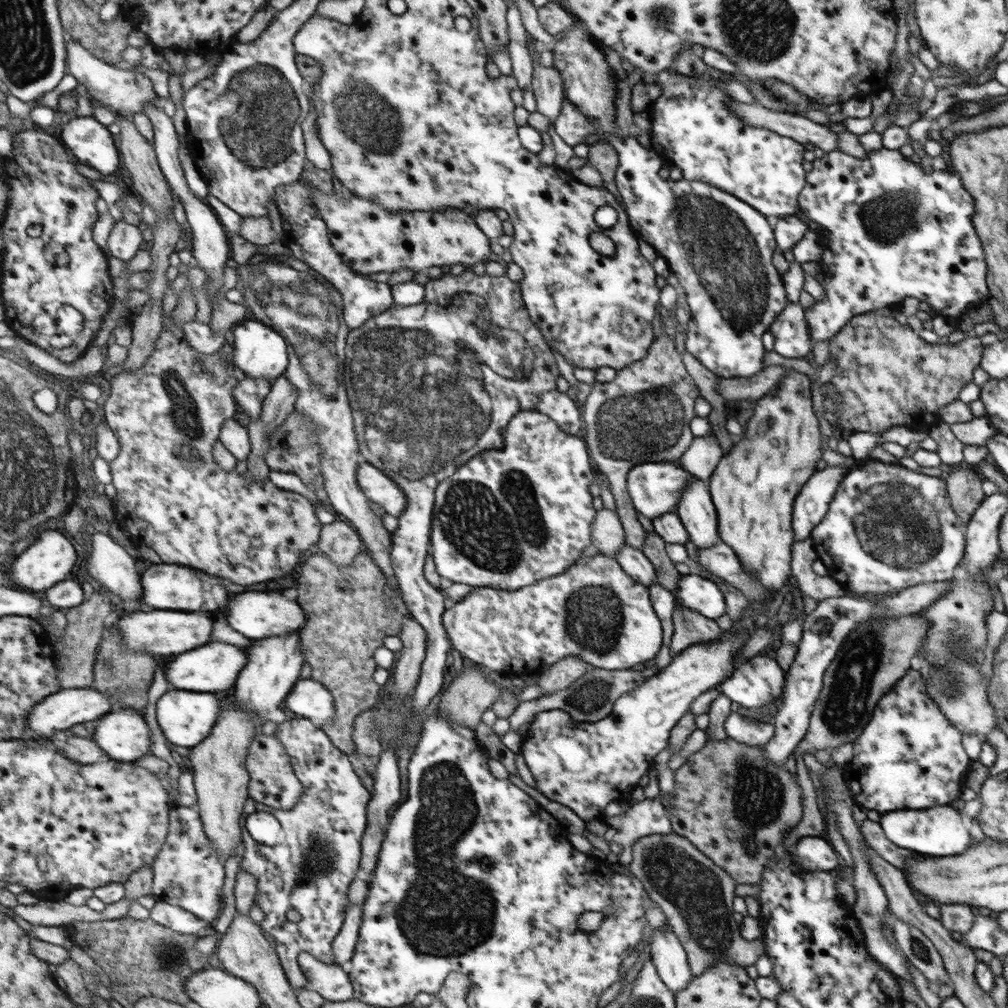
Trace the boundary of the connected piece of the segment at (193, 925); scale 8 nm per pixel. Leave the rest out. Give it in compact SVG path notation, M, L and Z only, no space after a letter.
M159 902L150 912L150 917L156 922L169 926L180 933L198 935L212 931L212 924L202 920L198 914L194 914L182 906Z

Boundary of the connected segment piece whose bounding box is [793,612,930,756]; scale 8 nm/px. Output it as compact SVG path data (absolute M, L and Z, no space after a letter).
M914 613L906 616L880 616L874 620L866 620L850 630L850 634L844 638L842 646L823 675L823 686L815 701L806 735L799 741L794 756L818 752L818 750L830 750L838 748L842 744L854 743L862 734L864 727L871 720L872 714L886 693L906 675L910 668L910 660L921 650L922 641L926 638L926 629L930 628L924 614Z

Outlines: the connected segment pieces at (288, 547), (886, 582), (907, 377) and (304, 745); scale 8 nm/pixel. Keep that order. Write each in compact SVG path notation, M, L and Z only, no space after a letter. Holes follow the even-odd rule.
M172 323L171 330L166 330L166 327L163 330L154 354L150 356L148 364L142 370L126 374L121 370L113 373L110 377L108 396L103 401L107 420L122 442L120 456L114 462L111 462L114 485L117 488L117 495L113 500L117 508L118 523L132 534L134 543L138 547L150 547L153 552L160 555L162 562L169 565L192 566L208 573L214 572L218 578L230 579L236 584L242 584L242 586L268 582L268 580L274 580L274 578L280 578L280 576L294 574L296 567L304 564L303 556L306 554L306 550L310 550L314 544L319 544L325 527L325 524L320 522L320 518L316 514L315 504L312 504L312 501L310 498L306 498L306 495L278 488L272 480L258 482L250 473L244 474L242 477L237 476L235 471L226 472L226 470L222 470L216 463L216 458L214 458L214 446L216 446L216 442L221 441L222 428L224 428L227 420L234 418L234 414L238 412L238 406L241 406L240 401L234 395L234 390L240 384L242 370L236 364L234 367L230 366L230 362L222 358L222 354L204 354L194 350L194 346L190 344L184 328Z
M866 460L842 480L830 508L812 531L818 560L828 570L828 581L838 583L854 594L888 594L910 586L950 581L964 556L964 528L950 508L948 484L941 477L926 476L902 468L901 464L882 464Z
M870 311L868 313L857 315L852 318L835 337L830 339L829 344L829 356L827 361L832 361L836 364L836 370L832 374L832 379L830 383L834 386L835 391L837 392L838 397L840 398L841 404L839 407L836 406L836 411L834 413L836 417L836 422L840 424L845 431L848 432L886 432L892 426L904 426L909 427L910 430L928 430L932 425L941 421L940 412L942 408L945 408L946 405L949 405L951 402L958 400L961 396L962 389L966 385L970 384L970 381L973 380L974 369L980 365L983 346L981 344L980 338L974 334L961 342L956 344L947 344L947 345L932 345L927 344L919 334L915 334L913 330L907 326L901 326L899 322L892 316L885 316L879 311Z
M300 718L280 723L276 730L282 742L285 743L289 754L292 755L297 775L305 786L305 794L292 811L268 808L259 800L250 797L245 807L244 822L249 816L262 810L274 814L283 824L283 839L276 846L257 843L250 830L245 828L245 843L248 850L245 852L241 869L248 869L260 881L260 894L257 904L262 908L266 918L261 922L263 928L276 940L283 965L288 972L290 982L296 991L302 988L310 989L310 979L302 966L302 954L312 954L317 960L334 965L337 957L334 944L344 928L349 907L352 905L350 889L354 883L354 874L360 862L360 841L368 830L368 809L372 794L361 777L356 773L356 763L330 739L327 731L308 718ZM290 910L297 910L301 914L298 922L290 920Z

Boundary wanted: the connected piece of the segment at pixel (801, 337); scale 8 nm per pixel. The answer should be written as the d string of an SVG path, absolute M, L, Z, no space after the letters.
M791 302L790 306L786 306L773 322L771 333L774 337L774 352L786 358L807 358L813 341L805 320L804 307L799 302Z

